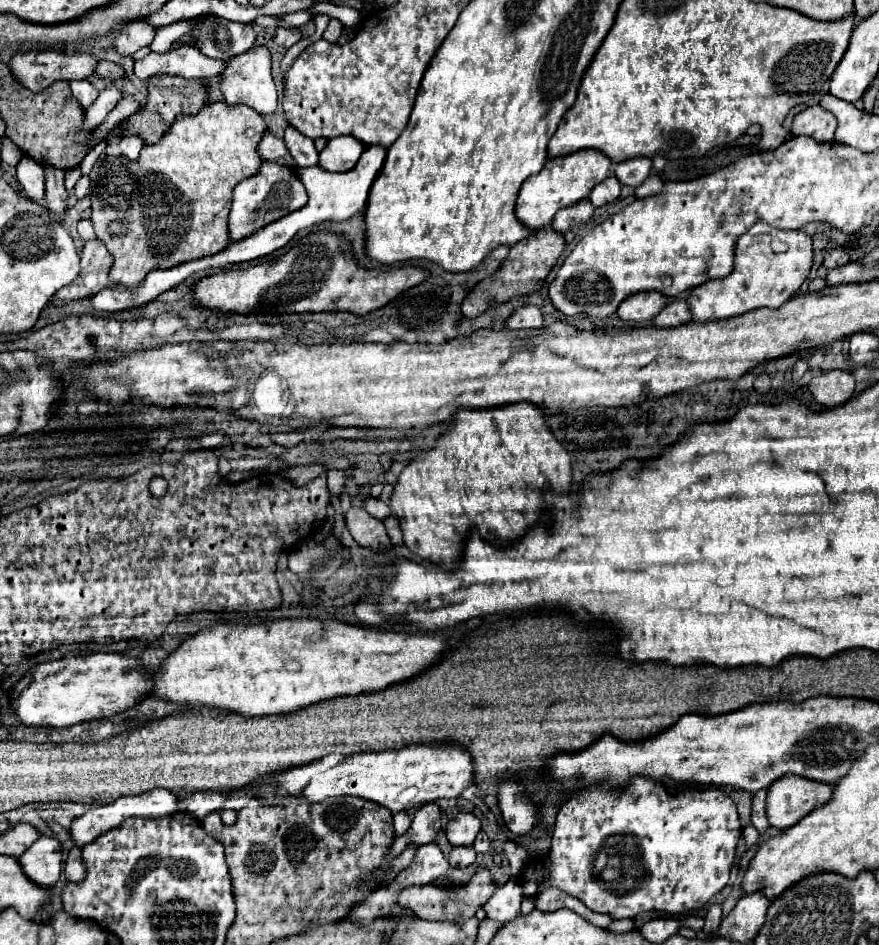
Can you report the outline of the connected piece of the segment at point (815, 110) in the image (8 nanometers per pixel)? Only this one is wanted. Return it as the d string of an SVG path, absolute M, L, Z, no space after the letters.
M809 106L793 118L791 136L809 136L817 142L833 142L835 118L821 106Z

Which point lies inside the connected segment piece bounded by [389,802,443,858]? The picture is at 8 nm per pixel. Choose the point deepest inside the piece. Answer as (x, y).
(426, 824)

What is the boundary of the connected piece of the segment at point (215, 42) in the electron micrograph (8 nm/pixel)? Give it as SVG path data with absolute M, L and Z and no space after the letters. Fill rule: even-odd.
M205 16L203 20L193 20L193 22L175 22L173 26L161 26L157 28L155 40L151 42L151 50L153 52L167 52L169 46L173 46L173 42L177 42L183 36L191 36L197 42L197 48L201 50L201 54L209 56L209 58L233 58L245 50L249 50L249 46L255 44L255 32L251 28L251 24L241 24L241 22L229 22L225 18L219 16Z

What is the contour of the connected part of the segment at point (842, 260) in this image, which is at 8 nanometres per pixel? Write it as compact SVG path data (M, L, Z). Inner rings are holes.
M835 248L835 250L831 250L831 252L825 256L823 266L825 266L827 270L831 270L831 268L843 266L843 264L847 264L847 262L849 262L849 254L847 254L843 248Z

